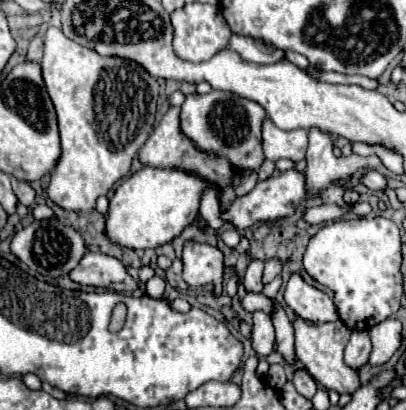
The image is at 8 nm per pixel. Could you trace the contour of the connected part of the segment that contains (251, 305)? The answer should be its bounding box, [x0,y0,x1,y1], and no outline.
[242,294,276,316]

